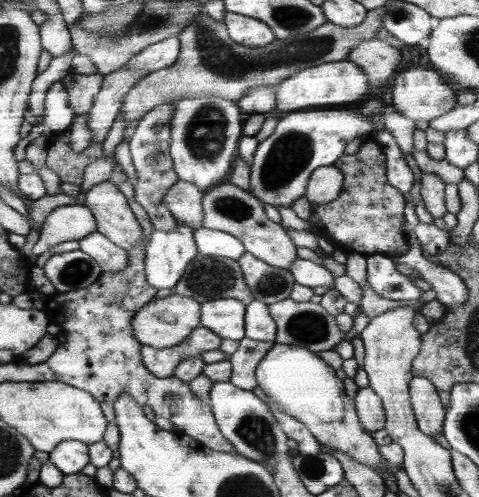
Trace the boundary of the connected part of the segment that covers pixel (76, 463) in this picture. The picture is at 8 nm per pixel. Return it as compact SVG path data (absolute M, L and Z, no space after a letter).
M66 440L51 452L51 461L67 475L83 472L84 468L93 463L91 445L81 440Z

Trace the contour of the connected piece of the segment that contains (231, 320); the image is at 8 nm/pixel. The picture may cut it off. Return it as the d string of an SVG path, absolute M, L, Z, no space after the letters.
M224 298L203 304L203 326L224 339L245 338L246 305L237 299Z

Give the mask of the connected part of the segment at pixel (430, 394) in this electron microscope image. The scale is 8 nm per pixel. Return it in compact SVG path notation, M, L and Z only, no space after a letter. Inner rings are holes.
M415 376L410 382L410 400L419 428L434 439L442 432L446 409L432 381Z

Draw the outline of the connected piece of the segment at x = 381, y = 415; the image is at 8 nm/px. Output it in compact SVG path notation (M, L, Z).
M360 387L354 404L356 404L356 412L359 412L359 418L368 432L376 432L386 426L386 410L383 408L382 398L375 392L375 389Z

